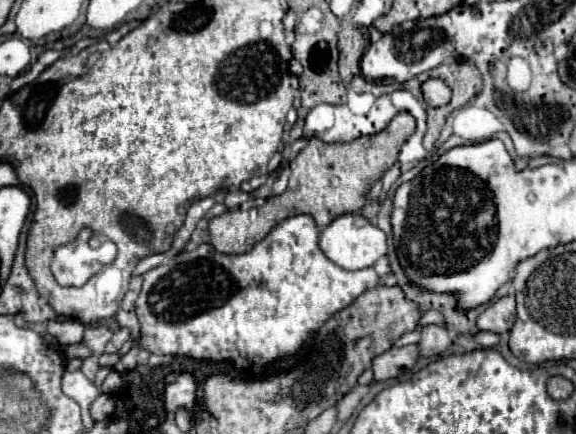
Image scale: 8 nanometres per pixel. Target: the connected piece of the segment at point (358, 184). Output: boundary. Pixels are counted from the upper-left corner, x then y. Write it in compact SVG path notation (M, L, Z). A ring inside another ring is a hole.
M402 111L390 121L390 125L384 131L380 131L378 135L372 135L372 137L358 137L358 139L354 139L350 143L332 143L332 145L324 143L320 139L308 139L308 145L290 163L292 177L290 177L288 189L280 197L270 197L262 207L254 207L250 211L234 209L234 211L226 211L226 213L222 213L218 217L212 217L210 223L208 223L210 245L220 253L246 253L246 251L252 249L254 243L262 241L270 233L270 229L278 221L282 221L284 217L290 217L290 215L296 215L296 213L308 213L308 215L314 217L318 227L326 227L338 215L360 211L364 207L364 203L366 203L364 195L368 195L374 181L378 181L384 175L384 171L388 171L396 163L398 153L400 153L400 145L414 133L414 129L416 129L416 119L410 113Z

